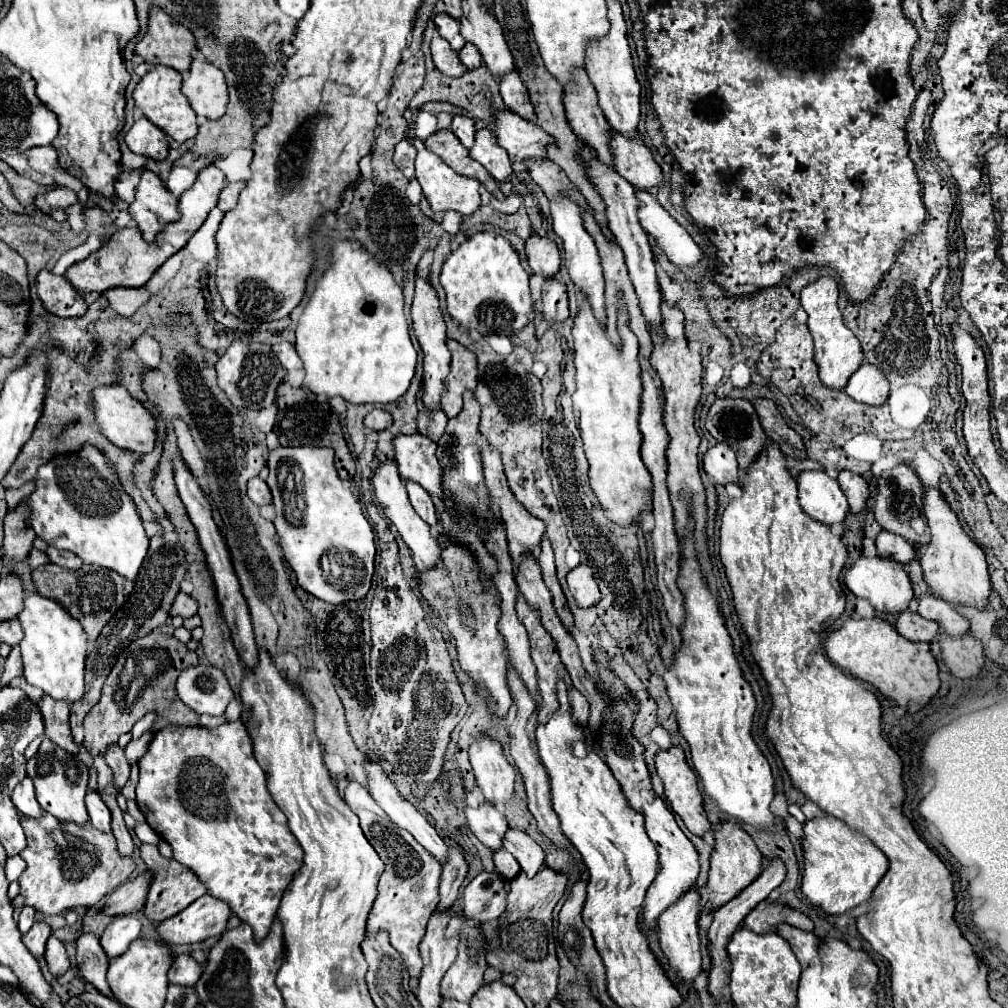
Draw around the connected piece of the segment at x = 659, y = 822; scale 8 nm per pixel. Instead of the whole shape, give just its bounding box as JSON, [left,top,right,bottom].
[595,685,699,927]

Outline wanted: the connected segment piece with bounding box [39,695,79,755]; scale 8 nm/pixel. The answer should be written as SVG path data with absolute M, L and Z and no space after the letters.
M43 695L39 701L43 719L45 719L45 735L57 743L61 749L77 755L79 745L73 741L71 729L69 729L69 703L67 701L55 701L49 695Z

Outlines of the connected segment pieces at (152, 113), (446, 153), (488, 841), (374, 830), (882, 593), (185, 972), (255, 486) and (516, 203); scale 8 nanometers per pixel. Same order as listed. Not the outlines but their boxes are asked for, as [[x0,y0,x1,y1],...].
[[133,65,197,143],[425,129,503,199],[465,801,509,849],[343,781,441,977],[845,557,913,613],[169,955,201,985],[247,477,271,505],[491,195,521,215]]

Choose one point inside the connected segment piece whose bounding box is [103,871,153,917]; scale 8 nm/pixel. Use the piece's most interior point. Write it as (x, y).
(129, 898)

